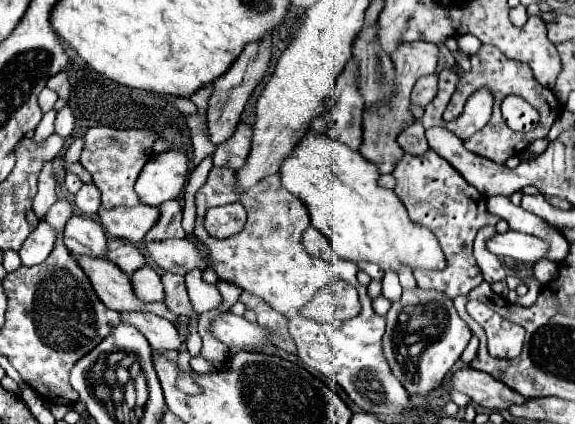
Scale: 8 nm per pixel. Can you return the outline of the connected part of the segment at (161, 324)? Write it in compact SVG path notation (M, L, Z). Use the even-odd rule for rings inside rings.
M121 312L121 324L135 326L155 350L177 350L181 346L175 326L151 312Z

